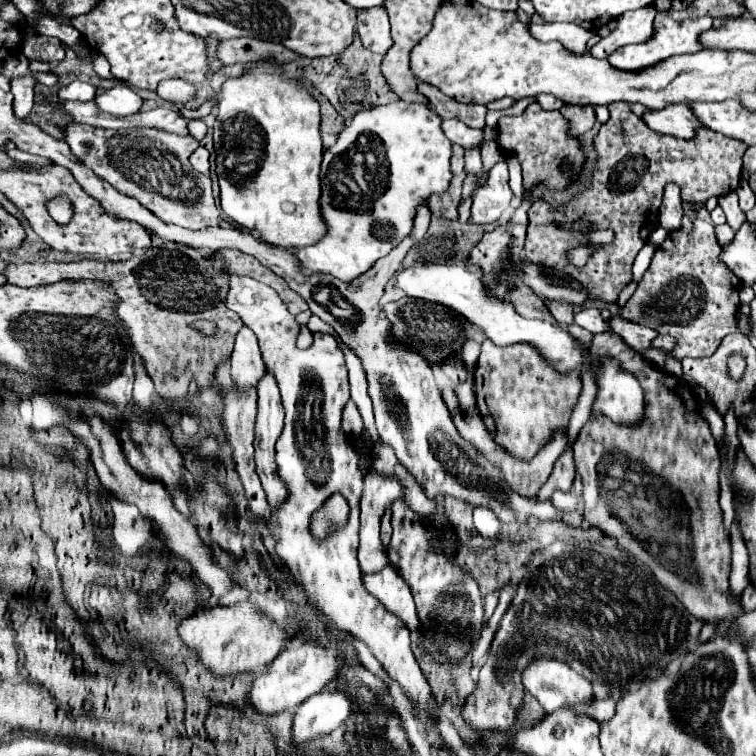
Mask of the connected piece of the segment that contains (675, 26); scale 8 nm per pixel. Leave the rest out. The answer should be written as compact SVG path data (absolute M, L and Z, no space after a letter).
M657 13L655 17L655 35L653 39L645 41L643 45L625 45L621 49L617 49L611 57L609 57L609 63L615 67L615 69L621 69L621 71L641 71L641 69L647 69L647 67L653 67L673 55L685 55L685 53L697 53L697 51L703 51L705 47L701 47L701 41L699 41L699 35L707 29L711 29L713 25L713 19L711 17L699 17L695 21L673 21L671 17L667 17L665 13Z

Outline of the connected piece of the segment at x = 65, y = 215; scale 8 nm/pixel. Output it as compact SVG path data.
M57 197L53 201L49 201L49 215L57 221L57 223L69 223L69 219L73 217L73 209L69 205L69 199L65 197Z

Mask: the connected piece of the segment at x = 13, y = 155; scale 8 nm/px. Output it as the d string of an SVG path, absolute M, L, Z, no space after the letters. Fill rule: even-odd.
M17 148L14 150L4 150L4 152L13 160L19 161L25 164L34 164L39 166L48 166L52 165L52 161L49 159L45 159L44 157L39 157L36 155L32 155L30 153L21 151Z

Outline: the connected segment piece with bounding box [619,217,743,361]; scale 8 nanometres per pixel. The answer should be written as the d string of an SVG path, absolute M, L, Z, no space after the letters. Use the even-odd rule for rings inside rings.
M693 217L693 229L689 233L685 231L671 231L663 245L655 251L655 257L645 271L643 279L639 281L637 291L631 295L631 299L621 307L623 319L633 319L637 323L649 325L659 335L671 335L677 345L671 351L671 357L677 361L685 357L709 357L713 351L717 351L721 339L733 331L737 331L737 311L739 311L739 291L743 283L725 267L725 263L719 261L721 245L715 239L713 223L707 223L699 217Z

